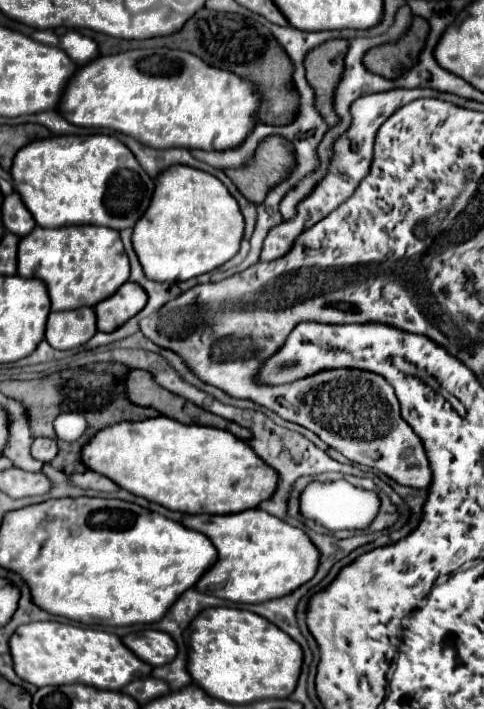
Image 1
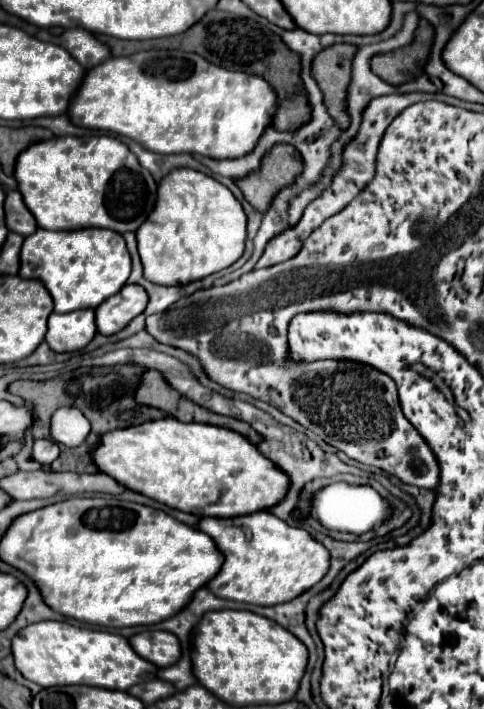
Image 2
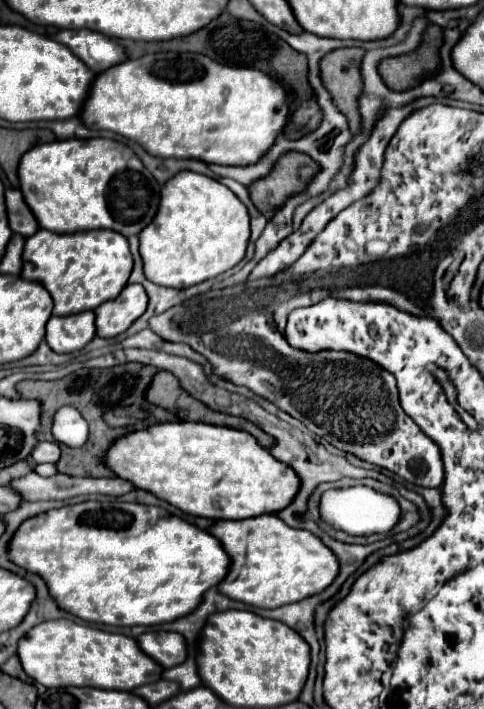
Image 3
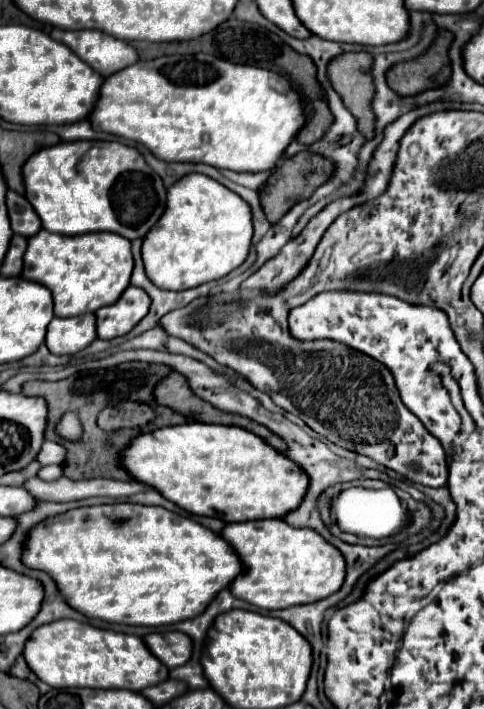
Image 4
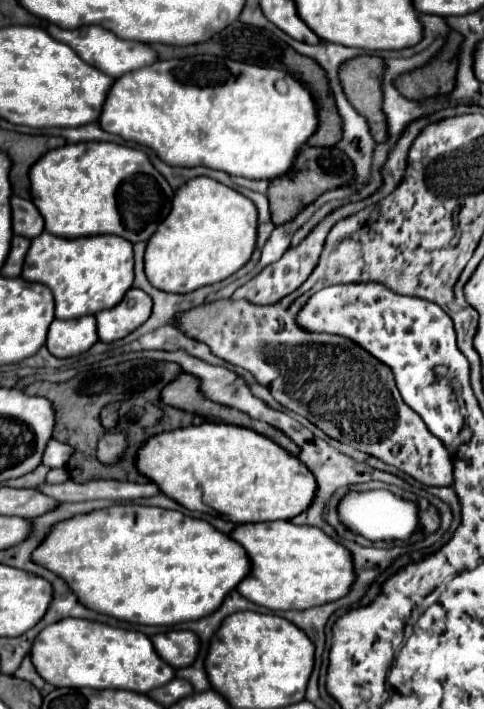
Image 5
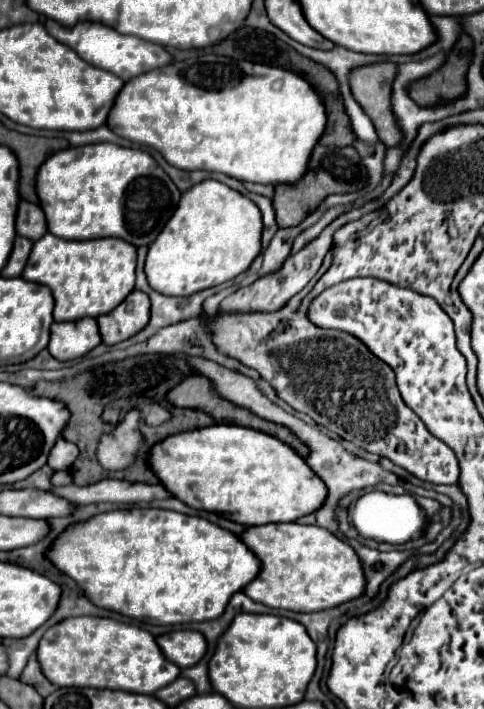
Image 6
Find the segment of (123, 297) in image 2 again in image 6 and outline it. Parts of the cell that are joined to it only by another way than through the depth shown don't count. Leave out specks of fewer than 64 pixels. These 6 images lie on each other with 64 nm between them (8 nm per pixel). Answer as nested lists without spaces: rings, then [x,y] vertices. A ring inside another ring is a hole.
[[[132,290],[114,312],[98,318],[102,342],[112,346],[124,342],[146,328],[150,320],[150,298],[144,292]]]

